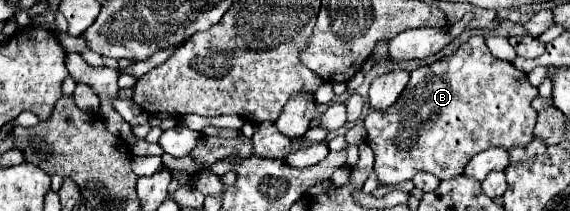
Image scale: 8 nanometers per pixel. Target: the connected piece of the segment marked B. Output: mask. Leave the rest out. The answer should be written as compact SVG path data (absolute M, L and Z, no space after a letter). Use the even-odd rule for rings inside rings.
M471 36L457 52L411 72L411 80L405 86L397 102L385 110L369 110L365 118L367 144L375 152L375 172L381 184L397 184L411 180L415 172L427 170L439 180L457 176L467 162L481 150L501 146L509 150L515 144L527 144L533 138L537 112L531 108L531 100L537 96L537 88L529 84L527 74L517 70L511 62L495 58L483 36Z

